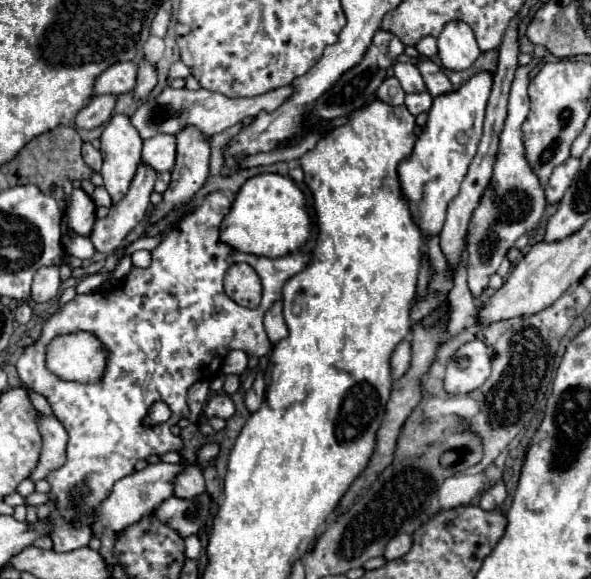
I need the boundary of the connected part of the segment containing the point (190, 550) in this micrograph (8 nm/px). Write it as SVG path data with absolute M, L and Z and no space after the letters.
M188 536L184 540L184 556L186 558L198 558L200 550L202 550L202 544L200 544L198 536Z

